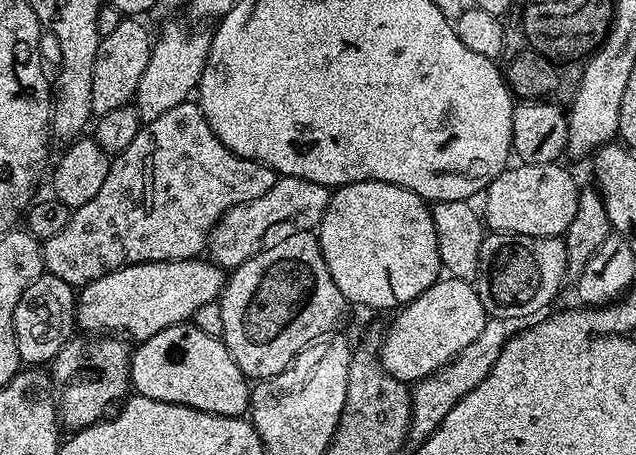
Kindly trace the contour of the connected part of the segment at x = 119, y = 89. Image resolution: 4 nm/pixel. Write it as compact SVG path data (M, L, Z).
M122 19L119 27L101 39L99 51L95 51L95 71L91 71L91 107L94 114L115 111L130 104L137 96L139 79L147 71L147 59L151 48L151 33L137 19Z

